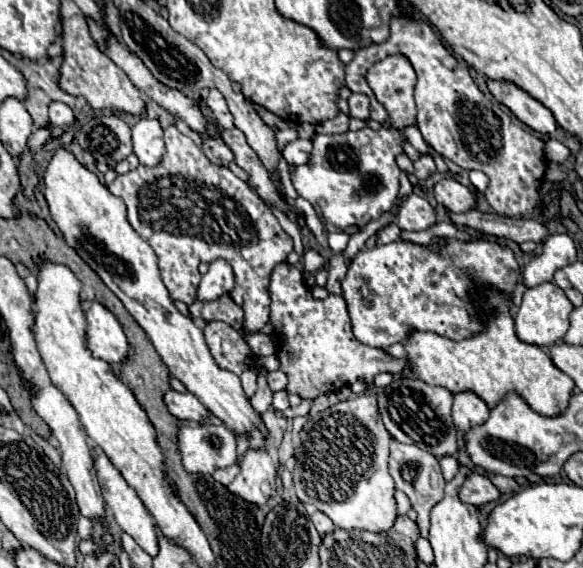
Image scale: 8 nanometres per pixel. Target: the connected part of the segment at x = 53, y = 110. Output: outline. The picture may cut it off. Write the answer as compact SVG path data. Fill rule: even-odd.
M51 102L49 104L49 122L53 126L69 126L75 122L73 110L63 102Z

